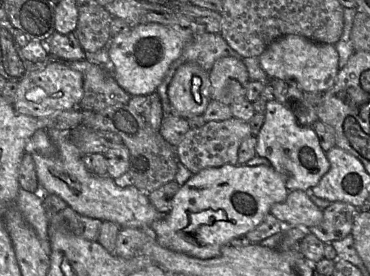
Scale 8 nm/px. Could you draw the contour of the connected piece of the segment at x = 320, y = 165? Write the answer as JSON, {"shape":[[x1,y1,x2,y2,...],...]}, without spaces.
{"shape":[[276,100,267,102,265,122,256,137,256,156,268,159,277,172,286,176,288,191,313,188,330,169,313,127,300,124,294,114]]}

